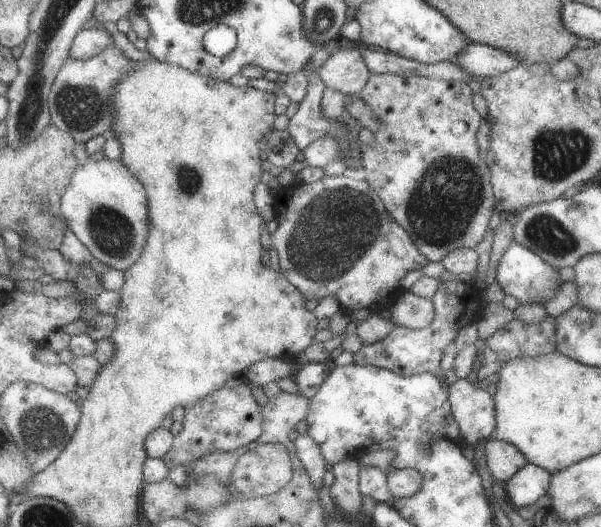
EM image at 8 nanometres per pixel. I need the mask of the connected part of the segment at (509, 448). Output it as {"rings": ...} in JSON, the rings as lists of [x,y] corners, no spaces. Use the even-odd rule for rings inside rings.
{"rings":[[[490,438],[484,443],[484,458],[487,460],[484,464],[487,464],[489,473],[501,484],[526,463],[522,453],[512,444]]]}

